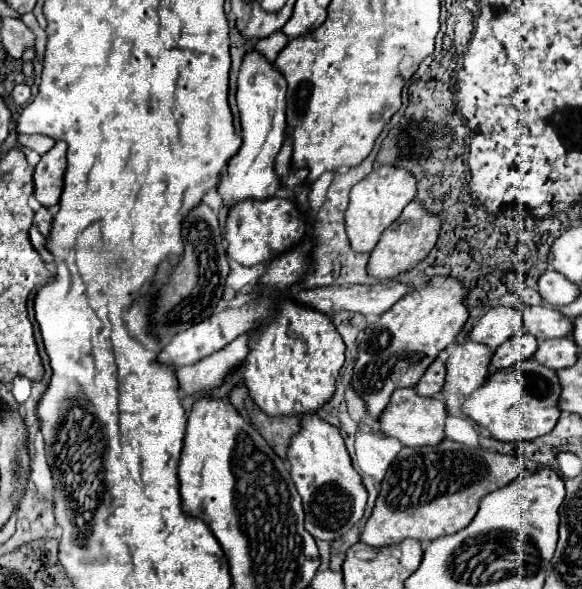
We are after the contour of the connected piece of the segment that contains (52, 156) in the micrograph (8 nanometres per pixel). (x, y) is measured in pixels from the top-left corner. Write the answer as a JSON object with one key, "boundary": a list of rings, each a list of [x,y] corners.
{"boundary":[[[57,142],[47,154],[41,156],[41,162],[35,166],[33,196],[45,208],[53,208],[59,204],[59,196],[63,192],[63,176],[67,168],[65,152],[67,152],[67,144]]]}

